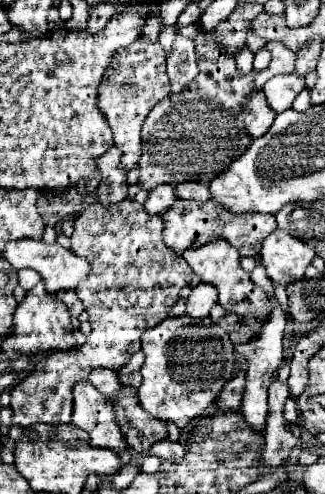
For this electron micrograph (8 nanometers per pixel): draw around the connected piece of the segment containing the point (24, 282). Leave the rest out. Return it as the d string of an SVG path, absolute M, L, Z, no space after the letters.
M18 270L18 284L24 288L24 290L30 290L34 288L38 282L40 282L40 276L36 274L36 270Z

